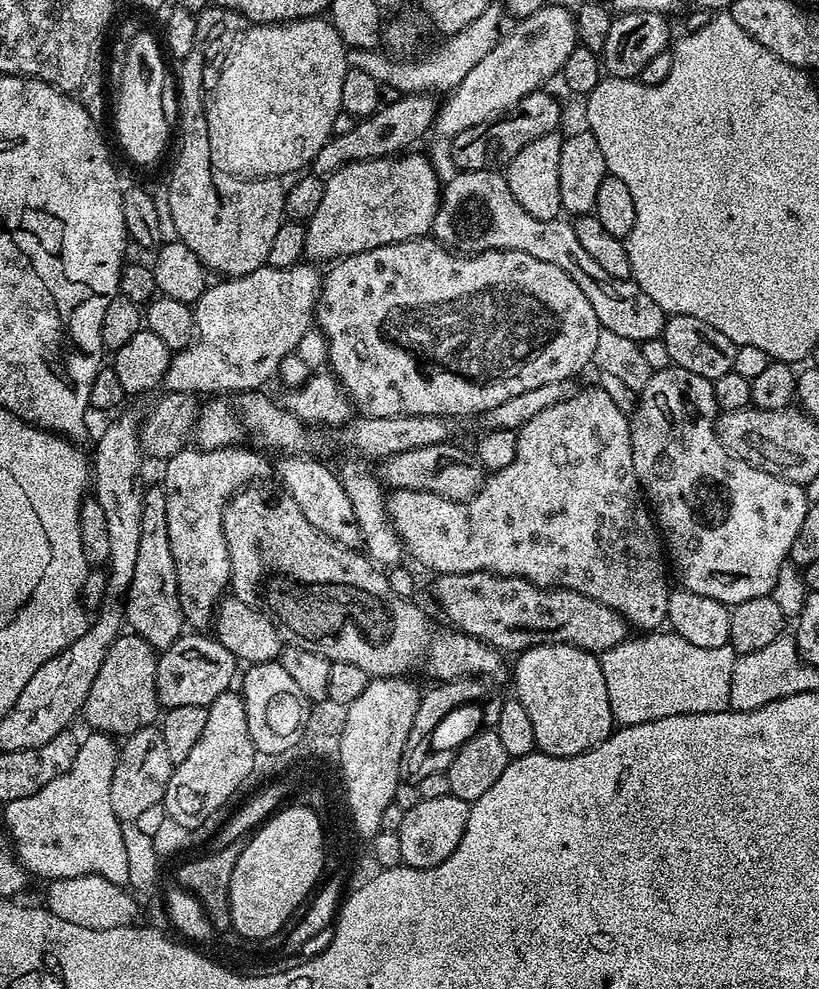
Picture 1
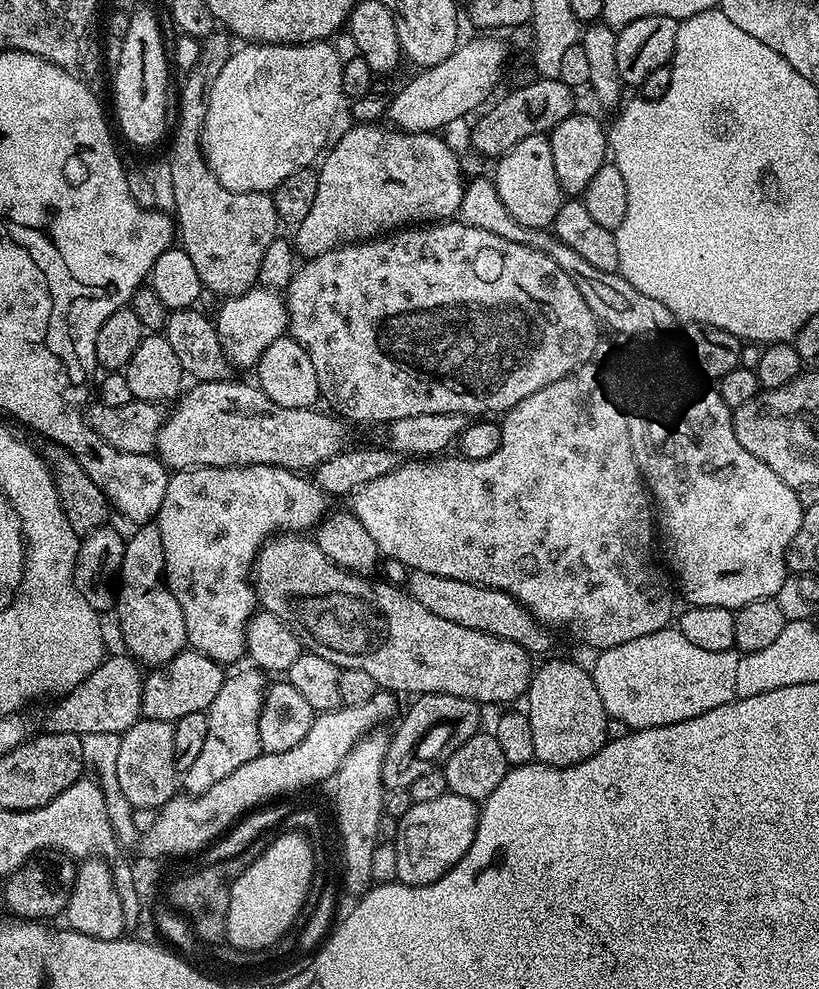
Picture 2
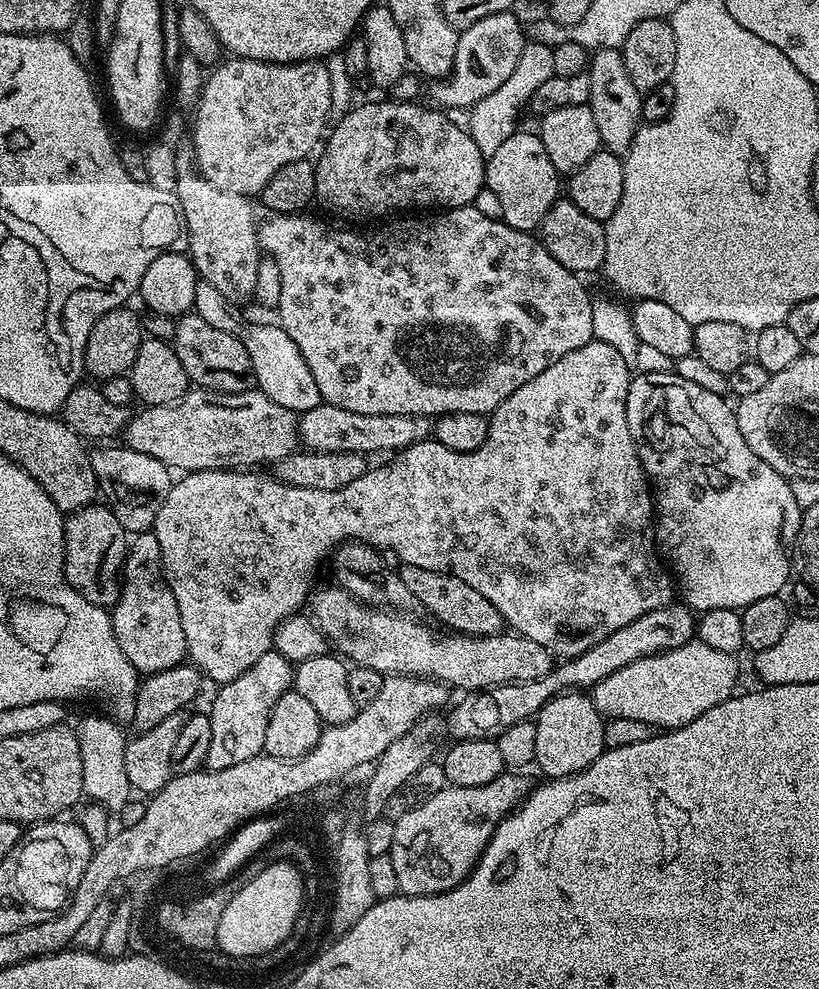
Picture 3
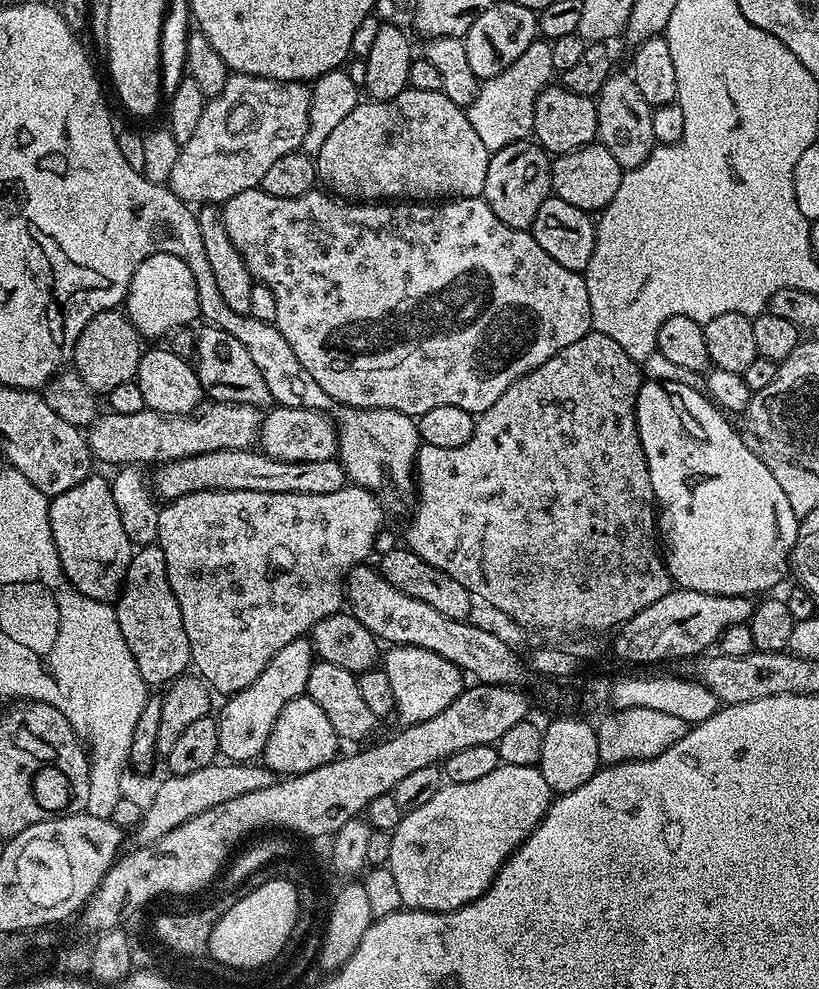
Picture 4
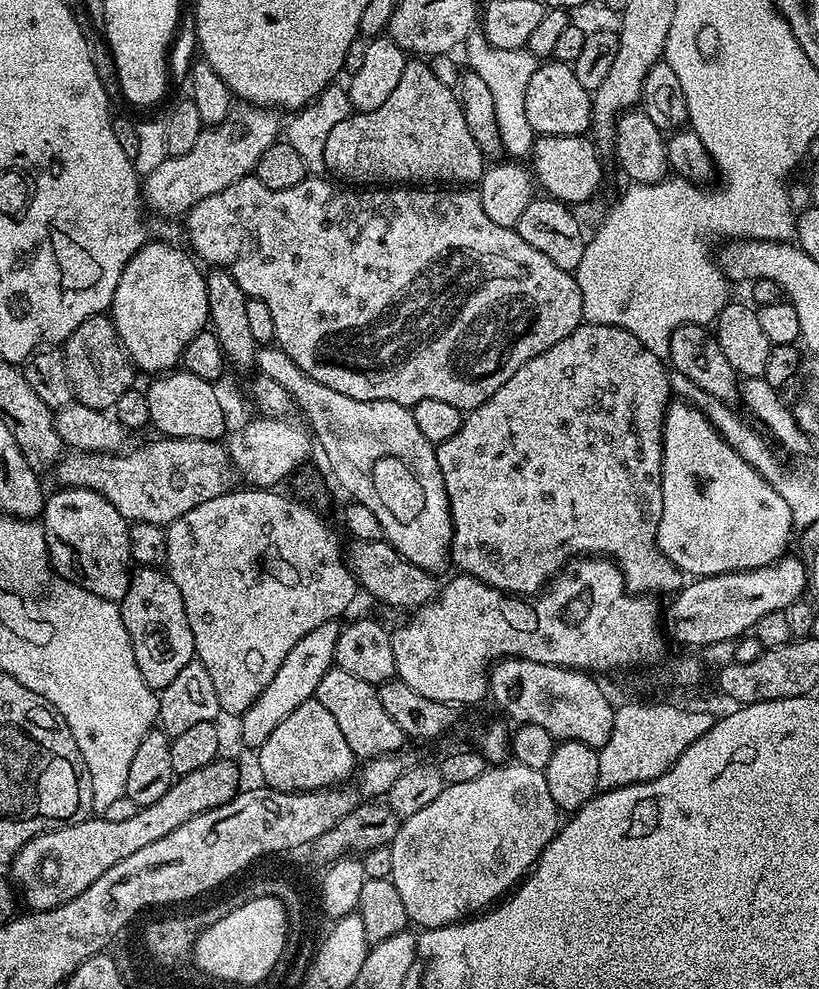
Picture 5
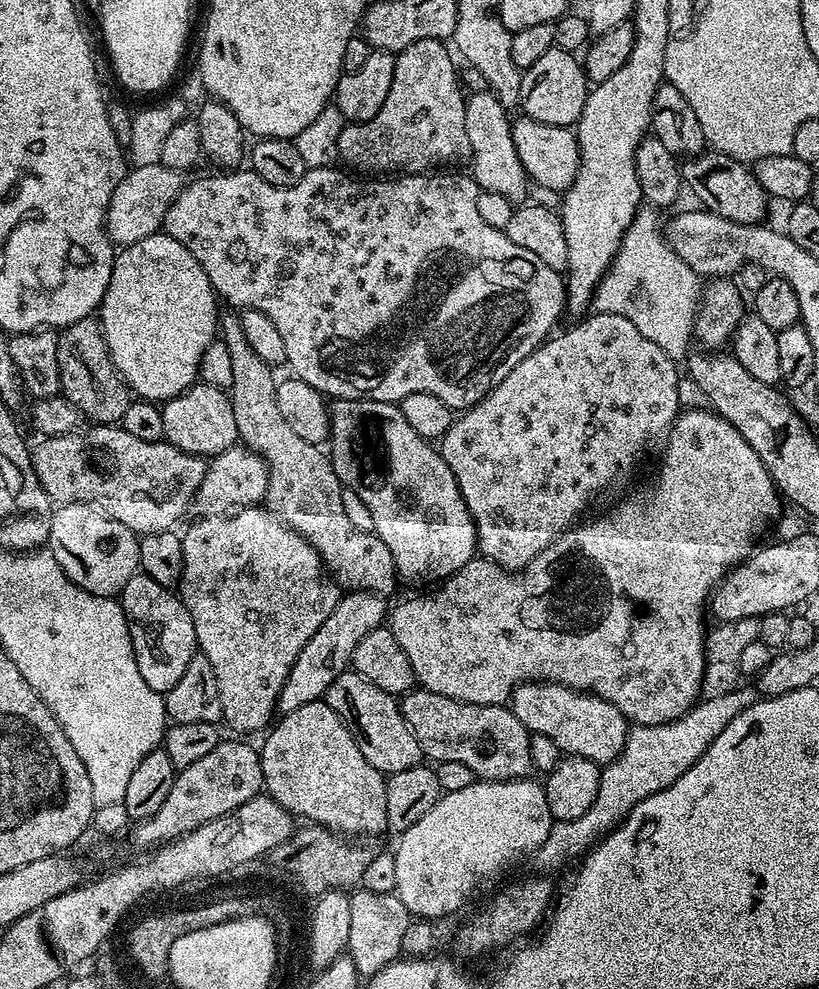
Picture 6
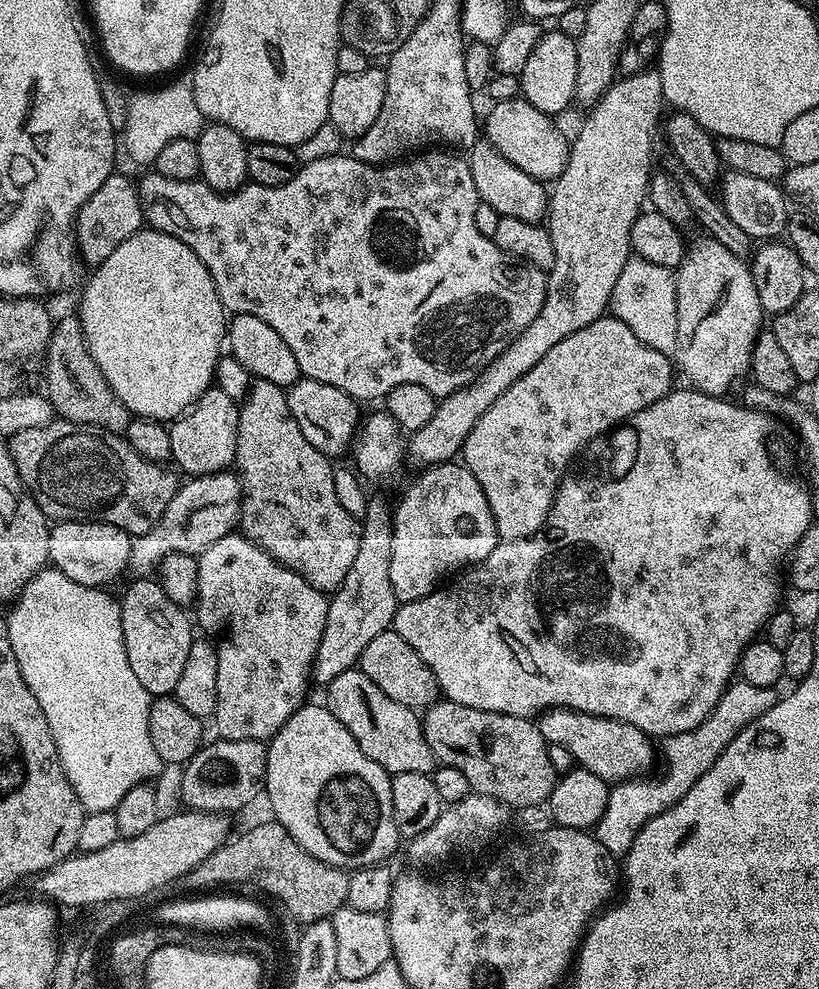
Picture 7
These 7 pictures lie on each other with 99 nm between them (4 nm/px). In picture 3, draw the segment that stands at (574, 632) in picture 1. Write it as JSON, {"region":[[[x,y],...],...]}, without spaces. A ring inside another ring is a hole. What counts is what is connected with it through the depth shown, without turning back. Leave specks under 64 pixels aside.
{"region":[[[401,564],[398,569],[402,582],[406,582],[410,594],[414,594],[417,605],[425,608],[434,619],[438,620],[445,629],[461,636],[494,636],[505,627],[502,614],[489,602],[482,598],[474,586],[466,586],[462,578],[454,578],[445,572],[422,570],[422,566]]]}

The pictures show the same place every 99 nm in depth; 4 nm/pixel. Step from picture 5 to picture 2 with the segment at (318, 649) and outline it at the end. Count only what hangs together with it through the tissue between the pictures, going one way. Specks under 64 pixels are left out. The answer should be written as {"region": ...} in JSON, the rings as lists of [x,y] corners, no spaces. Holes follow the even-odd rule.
{"region":[[[248,666],[245,672],[225,675],[222,690],[218,690],[214,702],[208,707],[208,725],[206,742],[202,745],[202,754],[189,768],[183,769],[182,788],[185,793],[197,796],[216,782],[222,782],[226,774],[234,774],[238,766],[250,762],[250,758],[260,755],[262,749],[258,738],[258,718],[264,705],[266,676],[259,668]]]}

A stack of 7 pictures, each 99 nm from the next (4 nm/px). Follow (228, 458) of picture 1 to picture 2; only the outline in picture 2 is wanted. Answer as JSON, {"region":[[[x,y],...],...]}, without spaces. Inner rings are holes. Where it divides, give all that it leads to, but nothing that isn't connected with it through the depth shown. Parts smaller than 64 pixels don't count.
{"region":[[[251,464],[241,468],[185,468],[176,470],[169,475],[168,485],[166,486],[166,498],[162,498],[160,512],[155,518],[158,530],[162,534],[162,550],[164,551],[164,582],[178,598],[178,606],[182,606],[182,618],[186,618],[186,634],[191,651],[206,654],[214,662],[221,666],[229,666],[235,660],[244,660],[246,656],[246,630],[248,621],[252,619],[258,608],[256,599],[256,589],[250,579],[256,561],[256,554],[260,551],[264,541],[273,534],[304,534],[309,530],[315,529],[316,525],[324,519],[329,511],[329,497],[316,487],[311,479],[303,480],[305,477],[298,472],[291,472],[288,468],[278,466],[266,466],[265,464]]]}

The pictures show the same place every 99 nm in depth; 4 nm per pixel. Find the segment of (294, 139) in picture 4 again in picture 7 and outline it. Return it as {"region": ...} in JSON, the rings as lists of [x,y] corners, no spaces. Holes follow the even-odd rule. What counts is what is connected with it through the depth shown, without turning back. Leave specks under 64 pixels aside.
{"region":[[[113,174],[90,194],[90,198],[80,208],[80,213],[76,216],[74,225],[74,235],[78,255],[85,265],[95,266],[101,264],[126,238],[130,238],[134,233],[145,227],[144,211],[140,205],[140,193],[137,185],[132,184],[126,177],[120,174]]]}

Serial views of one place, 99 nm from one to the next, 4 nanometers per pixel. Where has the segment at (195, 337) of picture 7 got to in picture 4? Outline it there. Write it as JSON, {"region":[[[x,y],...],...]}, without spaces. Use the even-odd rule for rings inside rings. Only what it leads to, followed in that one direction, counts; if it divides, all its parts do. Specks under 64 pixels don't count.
{"region":[[[150,254],[150,258],[146,258],[138,270],[134,270],[134,278],[130,278],[126,315],[144,338],[167,337],[173,330],[191,325],[191,320],[200,316],[200,307],[198,286],[194,286],[194,274],[190,266],[186,266],[182,258],[174,258],[174,254]]]}

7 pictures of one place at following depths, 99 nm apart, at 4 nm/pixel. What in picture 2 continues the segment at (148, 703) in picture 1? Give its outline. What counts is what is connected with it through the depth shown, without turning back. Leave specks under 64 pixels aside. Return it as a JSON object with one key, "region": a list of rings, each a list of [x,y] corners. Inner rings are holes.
{"region":[[[127,654],[109,655],[81,684],[74,686],[69,692],[63,693],[57,699],[60,701],[44,716],[43,731],[53,732],[54,734],[74,734],[79,737],[86,734],[121,735],[126,730],[130,730],[130,726],[134,726],[136,720],[141,719],[143,690],[144,676],[142,675],[141,665]]]}

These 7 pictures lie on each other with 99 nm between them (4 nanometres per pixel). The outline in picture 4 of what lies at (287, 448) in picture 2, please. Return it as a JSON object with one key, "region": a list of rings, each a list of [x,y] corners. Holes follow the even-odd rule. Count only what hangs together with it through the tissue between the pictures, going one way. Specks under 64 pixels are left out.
{"region":[[[204,402],[194,414],[187,416],[164,416],[160,412],[143,411],[138,414],[118,414],[108,410],[97,415],[95,422],[87,429],[86,439],[88,449],[93,457],[104,464],[115,466],[163,466],[172,460],[190,458],[194,454],[210,454],[210,450],[238,450],[252,448],[260,435],[261,409],[241,404],[222,404],[219,402]]]}

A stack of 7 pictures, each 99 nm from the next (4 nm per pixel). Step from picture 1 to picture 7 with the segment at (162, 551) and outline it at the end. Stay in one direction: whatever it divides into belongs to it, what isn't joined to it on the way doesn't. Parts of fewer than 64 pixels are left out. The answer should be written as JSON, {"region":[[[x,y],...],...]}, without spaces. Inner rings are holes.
{"region":[[[136,578],[133,581],[125,590],[124,597],[118,600],[122,638],[126,642],[126,658],[130,662],[130,670],[134,670],[138,682],[146,686],[153,698],[172,696],[178,686],[178,677],[186,667],[186,657],[190,654],[194,639],[193,621],[185,609],[166,598],[166,590],[162,590],[155,579]]]}

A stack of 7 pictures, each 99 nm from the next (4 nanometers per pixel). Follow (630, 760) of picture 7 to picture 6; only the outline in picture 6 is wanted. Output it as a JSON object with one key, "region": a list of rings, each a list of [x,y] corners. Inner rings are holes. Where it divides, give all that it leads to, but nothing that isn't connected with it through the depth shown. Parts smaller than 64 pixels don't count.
{"region":[[[519,684],[512,692],[510,707],[518,722],[522,722],[522,726],[526,726],[528,732],[550,738],[550,742],[558,746],[561,754],[581,756],[601,766],[618,758],[630,727],[630,722],[618,710],[618,706],[598,698],[593,692],[580,692],[577,688],[567,688],[564,684]]]}

